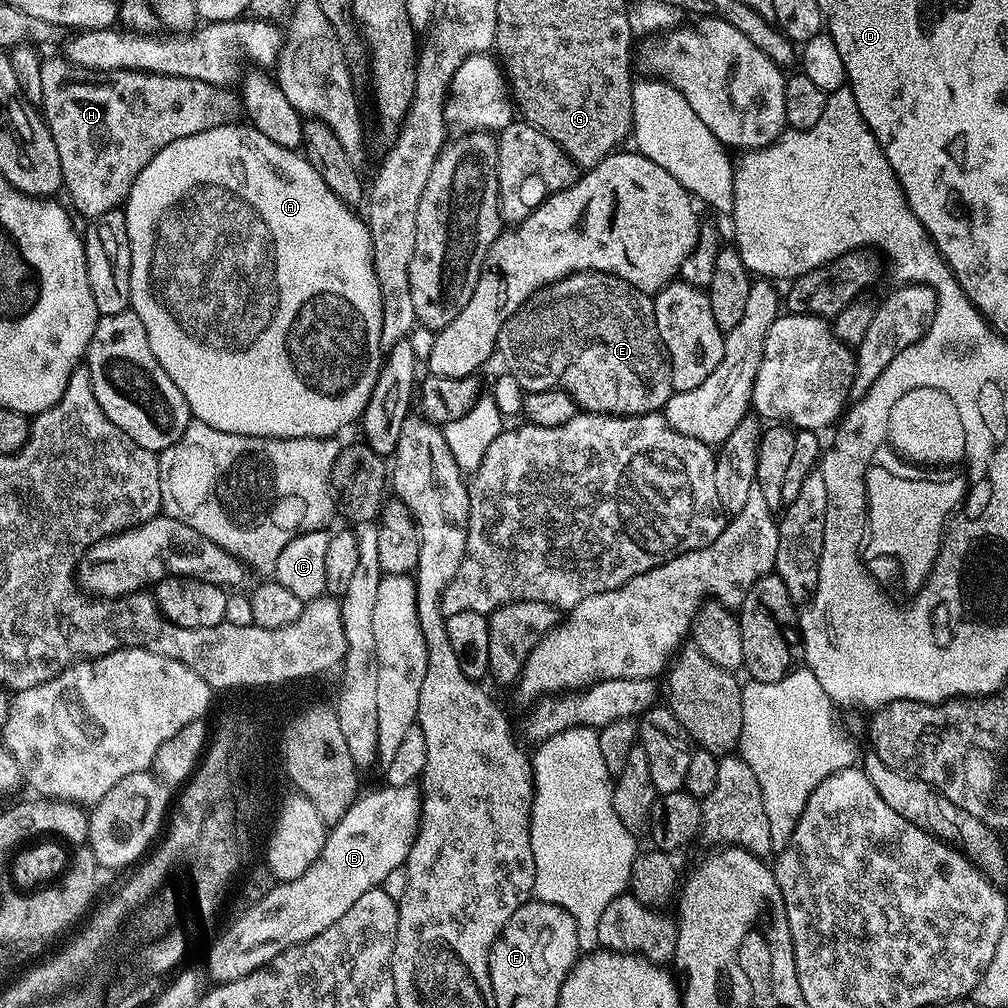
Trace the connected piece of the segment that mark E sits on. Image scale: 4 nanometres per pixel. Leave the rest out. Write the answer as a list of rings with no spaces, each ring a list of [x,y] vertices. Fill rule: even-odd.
[[[576,272],[572,276],[556,280],[553,284],[547,284],[540,291],[535,292],[502,326],[498,348],[501,353],[504,351],[504,364],[508,367],[505,369],[520,383],[524,392],[541,392],[561,388],[563,392],[571,394],[577,409],[586,412],[601,412],[607,416],[641,416],[647,412],[660,412],[673,393],[672,367],[668,361],[668,354],[664,350],[664,343],[660,341],[658,322],[654,322],[652,302],[653,297],[649,293],[630,286],[630,282],[626,282],[622,278],[607,276],[604,272]]]

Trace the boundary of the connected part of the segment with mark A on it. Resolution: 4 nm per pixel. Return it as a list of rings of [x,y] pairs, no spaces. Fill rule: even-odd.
[[[237,122],[227,124],[226,126],[218,126],[214,130],[206,130],[202,134],[194,134],[190,138],[182,138],[178,142],[163,148],[144,167],[142,174],[138,174],[138,178],[130,190],[122,211],[126,218],[126,234],[128,238],[134,238],[136,242],[140,240],[140,244],[142,244],[144,238],[154,238],[154,242],[156,242],[158,230],[160,230],[160,240],[162,240],[160,242],[160,246],[162,246],[160,256],[166,254],[166,246],[172,246],[172,272],[174,272],[174,282],[170,280],[172,286],[166,288],[166,292],[162,292],[162,294],[160,294],[160,288],[156,288],[156,292],[150,288],[150,298],[146,298],[138,306],[130,306],[130,308],[131,311],[138,314],[138,318],[142,318],[142,326],[146,326],[146,338],[150,338],[150,350],[154,350],[154,358],[158,358],[162,370],[166,370],[166,374],[170,374],[170,382],[174,382],[174,386],[178,386],[178,390],[182,390],[182,398],[186,398],[188,408],[199,423],[206,426],[214,426],[214,430],[222,430],[230,434],[242,434],[243,436],[269,436],[270,438],[314,438],[315,436],[327,436],[332,438],[340,434],[336,432],[342,431],[347,424],[355,425],[359,421],[360,415],[364,412],[366,402],[370,398],[370,390],[374,390],[374,382],[378,378],[382,363],[382,353],[380,350],[380,339],[382,338],[382,300],[376,282],[376,275],[374,274],[374,266],[372,265],[372,239],[368,233],[367,223],[361,217],[359,220],[352,213],[355,211],[349,205],[343,204],[334,192],[330,190],[330,186],[326,186],[326,182],[322,182],[322,174],[318,174],[318,170],[314,170],[314,166],[310,166],[310,162],[304,155],[291,148],[278,146],[278,142],[270,142],[270,138],[266,138],[266,134],[262,134],[257,128],[251,127],[247,123]]]

